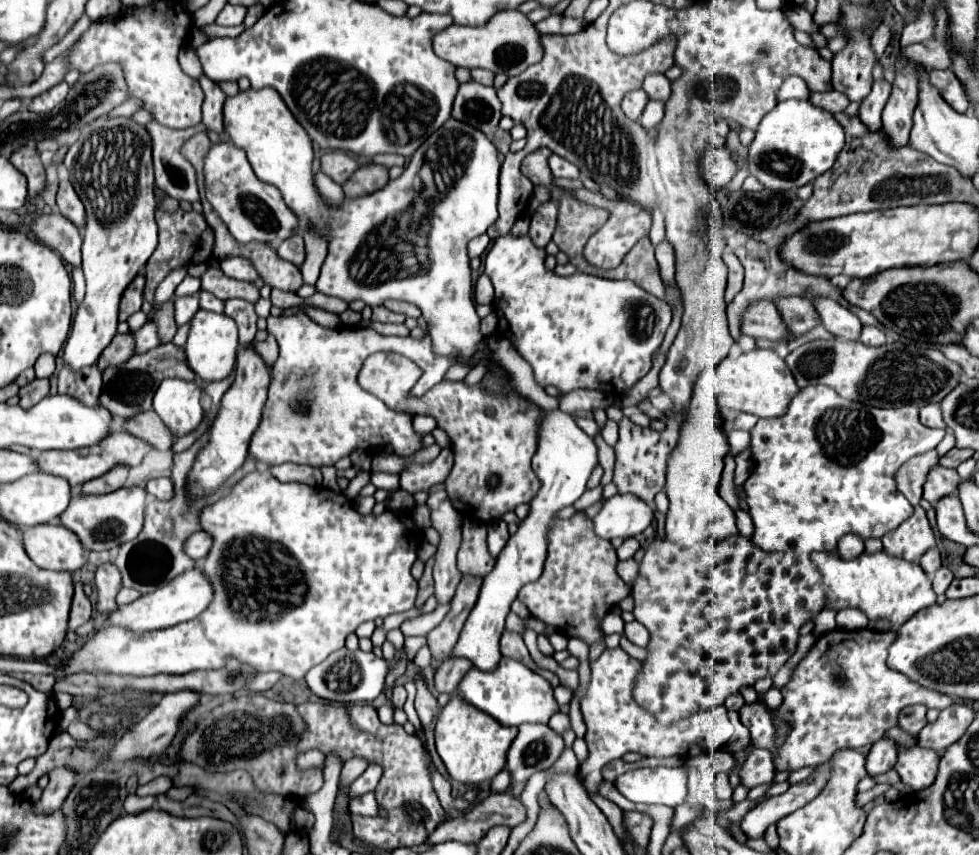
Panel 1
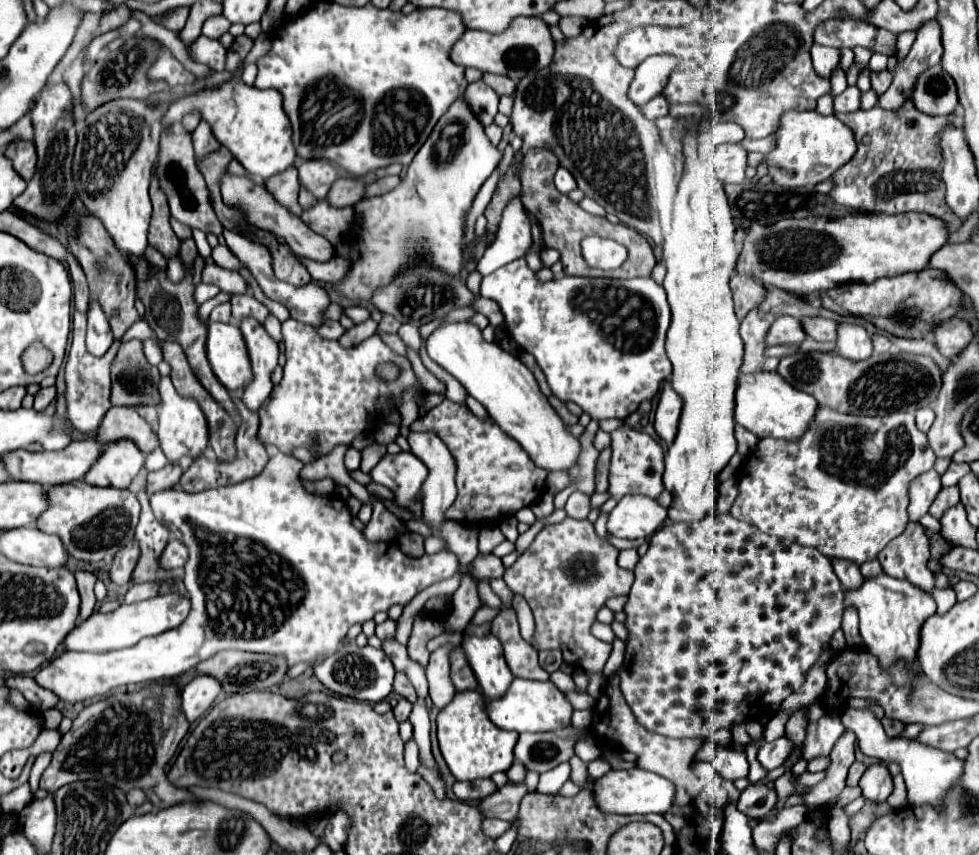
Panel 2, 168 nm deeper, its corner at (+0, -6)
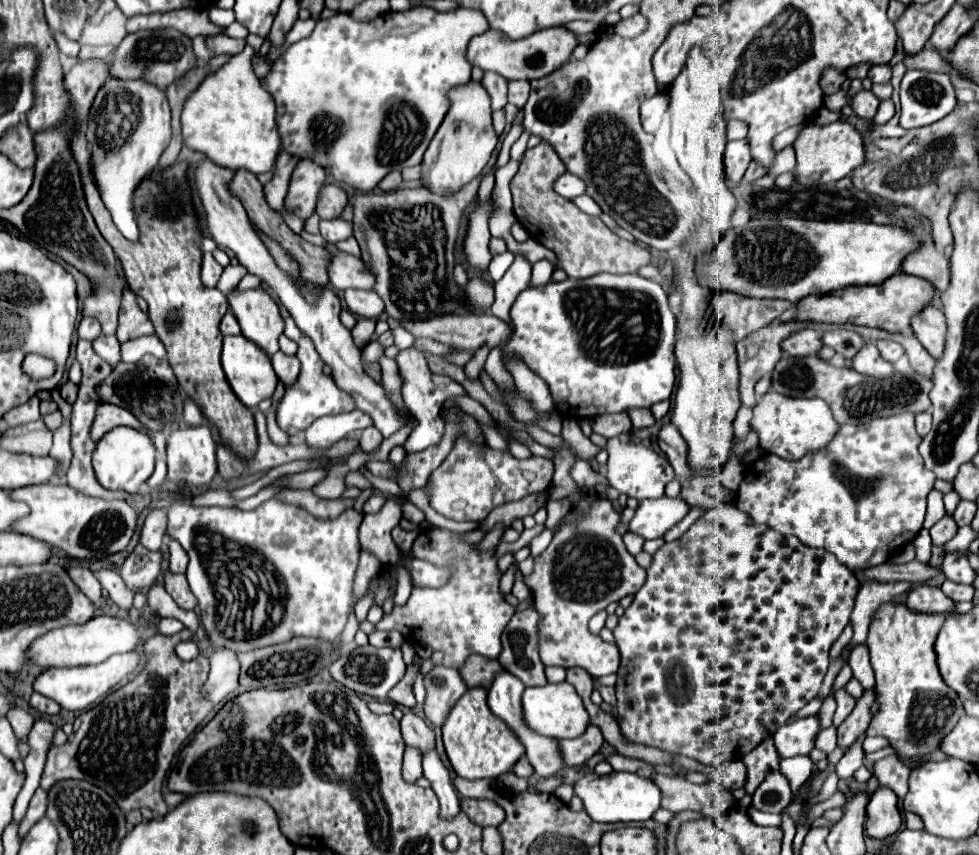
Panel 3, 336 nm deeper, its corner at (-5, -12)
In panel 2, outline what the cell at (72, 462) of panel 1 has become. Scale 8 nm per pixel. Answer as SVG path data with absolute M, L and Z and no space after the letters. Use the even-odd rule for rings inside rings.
M77 440L77 442L71 442L69 446L65 446L65 450L29 452L29 450L21 448L21 450L13 450L9 454L1 456L1 460L5 462L5 468L9 470L11 480L27 480L27 482L37 482L41 486L55 486L55 484L81 480L87 474L87 470L95 464L99 454L101 454L101 444L97 444L93 440Z

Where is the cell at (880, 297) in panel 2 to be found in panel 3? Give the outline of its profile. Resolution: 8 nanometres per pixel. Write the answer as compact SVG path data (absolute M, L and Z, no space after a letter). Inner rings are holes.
M894 274L890 280L878 286L848 286L838 292L830 292L826 296L806 296L800 300L798 316L800 322L826 322L826 324L858 324L858 326L872 326L882 328L886 332L906 332L910 330L910 322L914 316L922 312L922 308L932 304L934 298L934 284L928 280L920 280L918 276L910 274Z

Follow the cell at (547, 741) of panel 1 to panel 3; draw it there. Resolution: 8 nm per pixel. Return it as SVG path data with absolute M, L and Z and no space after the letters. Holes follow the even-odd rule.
M588 726L586 732L578 738L558 740L564 766L584 764L588 758L592 758L600 750L602 742L604 742L604 738L602 738L602 732L600 732L598 726Z

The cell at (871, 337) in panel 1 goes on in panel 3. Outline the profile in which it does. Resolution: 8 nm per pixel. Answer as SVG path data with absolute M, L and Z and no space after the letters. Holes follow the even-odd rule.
M878 340L876 346L878 346L878 350L880 350L880 356L882 356L884 360L892 362L892 364L904 354L904 348L902 348L900 344L892 342L892 340Z

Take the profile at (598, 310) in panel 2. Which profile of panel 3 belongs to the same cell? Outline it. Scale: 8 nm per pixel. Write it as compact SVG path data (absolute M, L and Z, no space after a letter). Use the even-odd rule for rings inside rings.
M596 274L590 278L564 282L548 282L518 294L510 310L514 336L504 344L504 356L518 354L550 388L560 416L568 416L568 408L578 418L600 414L630 412L634 408L650 408L660 400L668 400L676 380L674 364L674 330L676 320L670 312L664 288L638 274Z

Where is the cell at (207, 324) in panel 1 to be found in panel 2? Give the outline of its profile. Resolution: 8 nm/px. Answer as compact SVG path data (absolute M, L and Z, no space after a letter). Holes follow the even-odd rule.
M209 322L207 358L219 382L227 390L241 390L245 388L245 382L253 380L247 354L247 346L237 324Z

